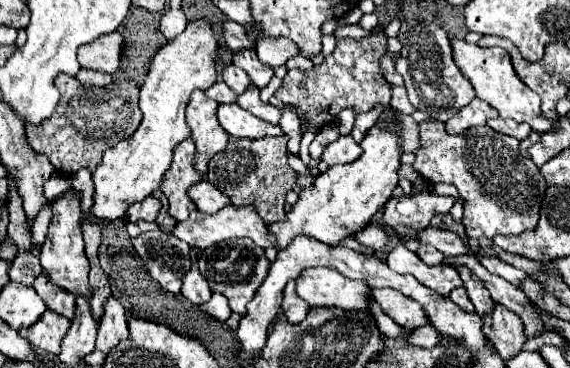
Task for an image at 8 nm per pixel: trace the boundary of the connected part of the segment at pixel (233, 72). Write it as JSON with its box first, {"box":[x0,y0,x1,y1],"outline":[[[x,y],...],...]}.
{"box":[222,65,250,95],"outline":[[[226,65],[226,67],[224,67],[222,79],[226,81],[226,85],[228,85],[236,95],[240,95],[242,91],[246,91],[246,87],[250,85],[250,77],[248,77],[242,69],[238,69],[238,67],[234,67],[234,65]]]}

